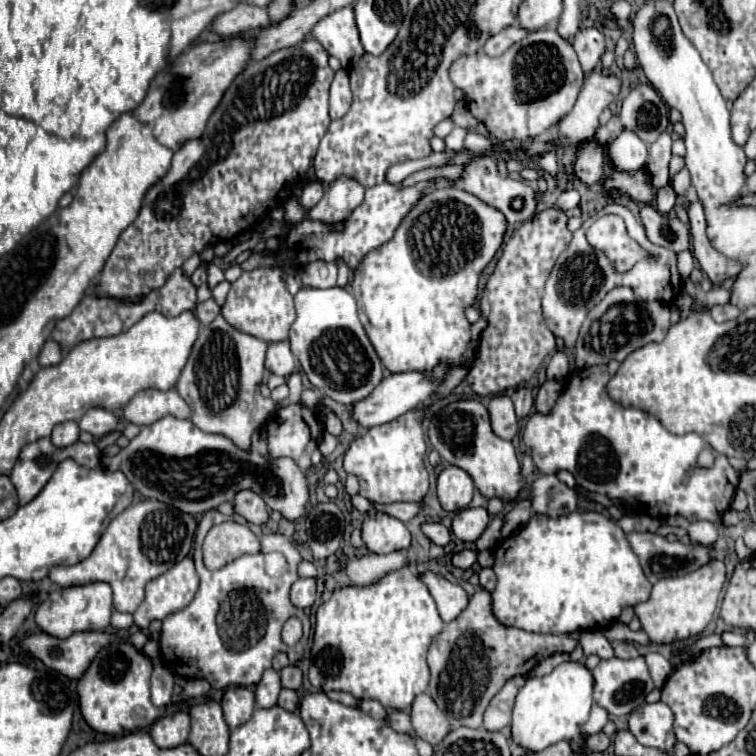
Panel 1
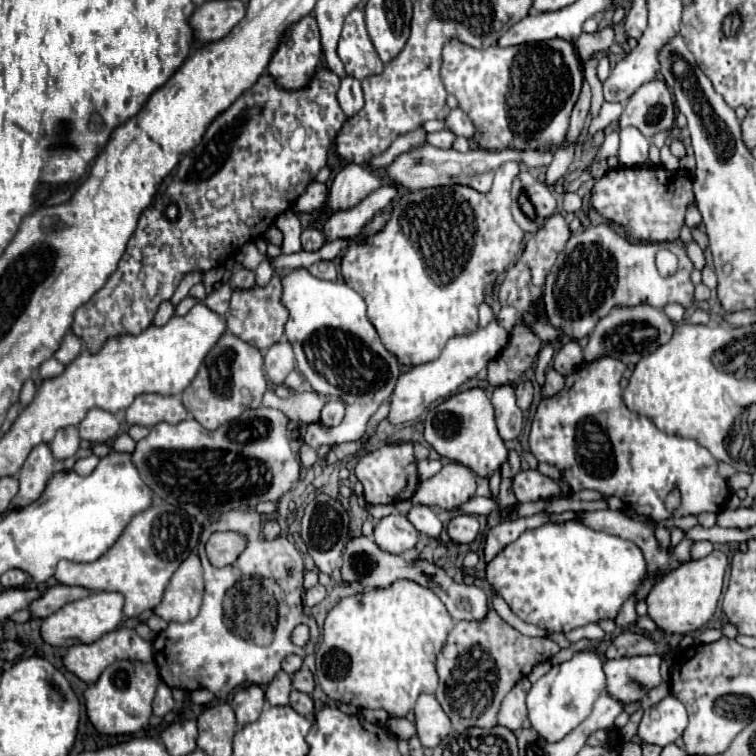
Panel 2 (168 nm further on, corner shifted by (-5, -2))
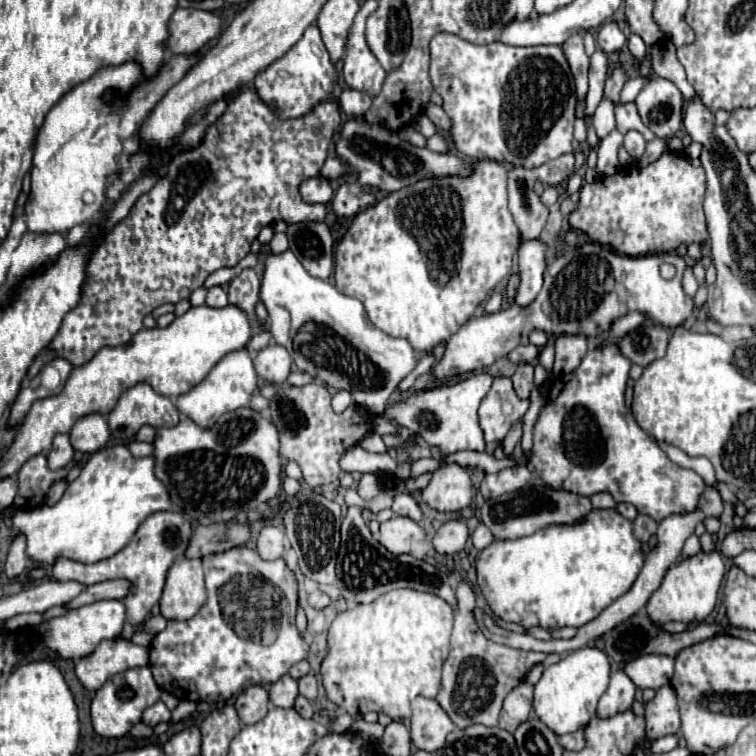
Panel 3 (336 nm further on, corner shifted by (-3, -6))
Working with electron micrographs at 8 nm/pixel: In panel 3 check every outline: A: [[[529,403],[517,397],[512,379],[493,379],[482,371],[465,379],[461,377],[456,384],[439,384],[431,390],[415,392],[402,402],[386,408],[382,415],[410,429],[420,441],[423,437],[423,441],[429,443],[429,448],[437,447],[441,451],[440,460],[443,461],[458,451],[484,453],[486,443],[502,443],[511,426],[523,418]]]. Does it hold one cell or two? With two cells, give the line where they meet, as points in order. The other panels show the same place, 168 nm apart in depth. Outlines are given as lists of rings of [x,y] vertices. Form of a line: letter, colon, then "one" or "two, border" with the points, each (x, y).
A: two, border (494, 379), (477, 409), (478, 424), (486, 442)

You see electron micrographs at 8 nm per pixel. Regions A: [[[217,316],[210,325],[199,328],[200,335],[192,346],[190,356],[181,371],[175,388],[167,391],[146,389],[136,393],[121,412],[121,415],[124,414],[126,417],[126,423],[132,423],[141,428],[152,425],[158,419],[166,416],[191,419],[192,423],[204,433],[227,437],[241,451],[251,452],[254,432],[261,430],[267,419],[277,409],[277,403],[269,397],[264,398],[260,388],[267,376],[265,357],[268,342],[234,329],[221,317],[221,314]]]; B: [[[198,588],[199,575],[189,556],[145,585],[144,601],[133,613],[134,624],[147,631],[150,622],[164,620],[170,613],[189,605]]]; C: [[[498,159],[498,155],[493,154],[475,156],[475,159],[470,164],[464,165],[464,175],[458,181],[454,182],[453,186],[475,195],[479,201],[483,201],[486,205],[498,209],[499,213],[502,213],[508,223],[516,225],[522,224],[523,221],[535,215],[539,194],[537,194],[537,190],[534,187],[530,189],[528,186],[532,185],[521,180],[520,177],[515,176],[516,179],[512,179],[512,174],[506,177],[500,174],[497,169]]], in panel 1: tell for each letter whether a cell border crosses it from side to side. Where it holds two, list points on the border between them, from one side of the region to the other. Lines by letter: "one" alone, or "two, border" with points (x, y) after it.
A: two, border (175, 387), (179, 396), (188, 405), (191, 411), (191, 418)
B: one
C: one

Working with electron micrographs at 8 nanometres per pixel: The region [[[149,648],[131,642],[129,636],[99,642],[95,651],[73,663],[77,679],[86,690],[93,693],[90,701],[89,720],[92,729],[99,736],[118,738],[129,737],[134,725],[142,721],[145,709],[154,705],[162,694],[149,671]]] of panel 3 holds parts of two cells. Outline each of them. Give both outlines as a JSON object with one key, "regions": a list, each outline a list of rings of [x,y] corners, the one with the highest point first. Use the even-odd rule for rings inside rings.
{"regions":[[[[129,636],[99,642],[95,651],[73,663],[77,679],[94,693],[105,681],[126,669],[149,666],[149,648],[131,642]]],[[[148,666],[126,669],[122,673],[112,675],[98,691],[93,693],[90,701],[89,720],[92,729],[99,736],[105,738],[123,740],[123,735],[126,738],[129,737],[129,731],[132,727],[142,721],[145,709],[150,705],[154,705],[161,694],[162,689],[155,683]]]]}

